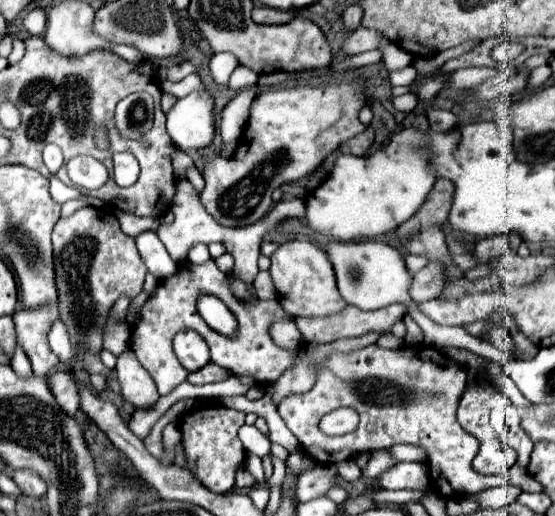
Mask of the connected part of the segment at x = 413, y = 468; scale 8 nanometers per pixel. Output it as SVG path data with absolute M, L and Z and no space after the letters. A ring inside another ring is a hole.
M404 461L378 477L378 485L382 489L426 489L428 483L428 465L424 463Z

